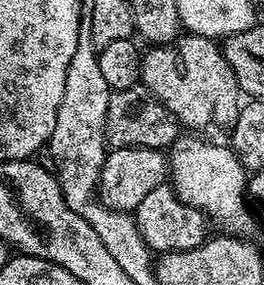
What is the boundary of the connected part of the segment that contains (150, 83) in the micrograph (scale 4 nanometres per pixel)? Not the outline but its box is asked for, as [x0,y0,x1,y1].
[140,33,242,132]

